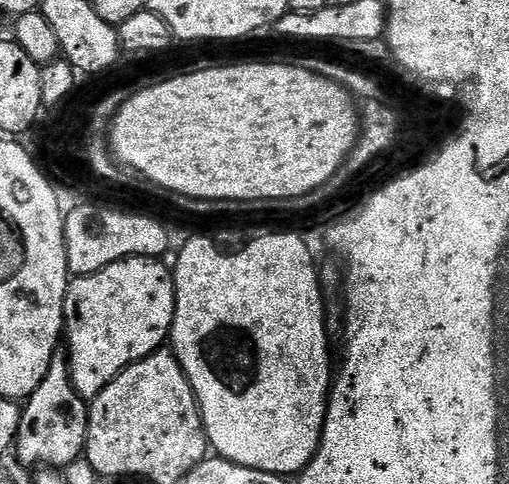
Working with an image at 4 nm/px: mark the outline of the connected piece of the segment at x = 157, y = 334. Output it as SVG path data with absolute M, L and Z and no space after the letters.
M126 257L95 273L74 277L66 286L64 345L68 350L70 378L83 401L93 401L129 365L159 352L167 344L174 325L174 274L162 263L153 257Z

